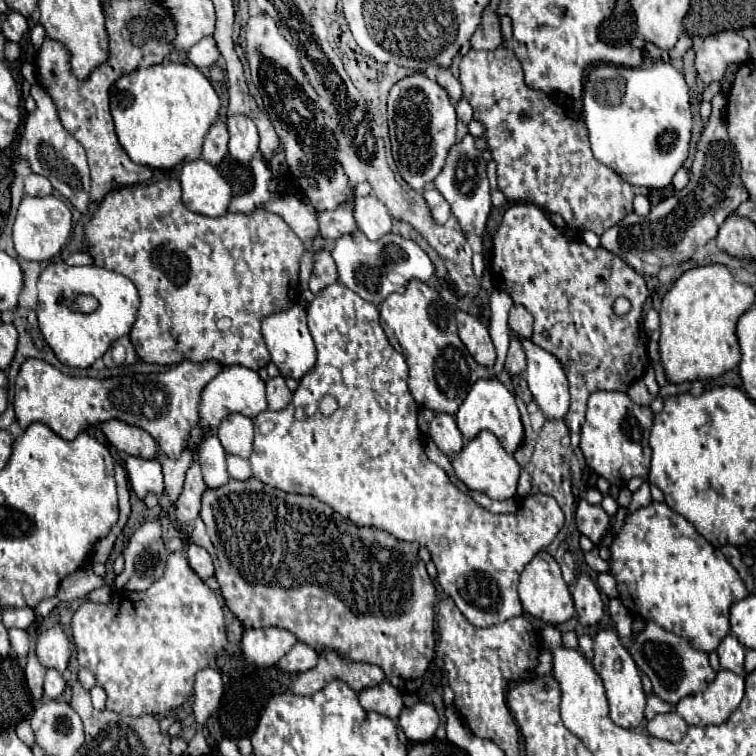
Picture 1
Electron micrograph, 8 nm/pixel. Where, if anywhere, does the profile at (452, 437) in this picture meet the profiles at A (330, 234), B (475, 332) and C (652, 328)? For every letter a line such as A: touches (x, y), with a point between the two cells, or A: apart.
A: apart
B: apart
C: apart

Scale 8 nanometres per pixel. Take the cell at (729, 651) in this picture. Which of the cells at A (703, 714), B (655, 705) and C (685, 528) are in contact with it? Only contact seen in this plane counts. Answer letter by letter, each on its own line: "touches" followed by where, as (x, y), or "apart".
A: touches (732, 671)
B: apart
C: touches (720, 641)

